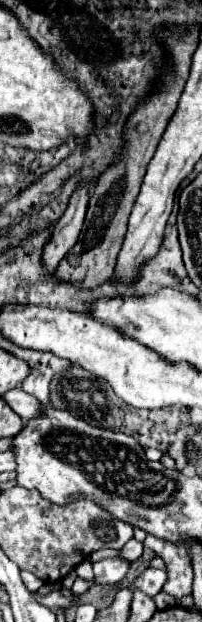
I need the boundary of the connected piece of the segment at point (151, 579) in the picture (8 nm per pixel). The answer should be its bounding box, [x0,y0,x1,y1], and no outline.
[133,568,167,596]

